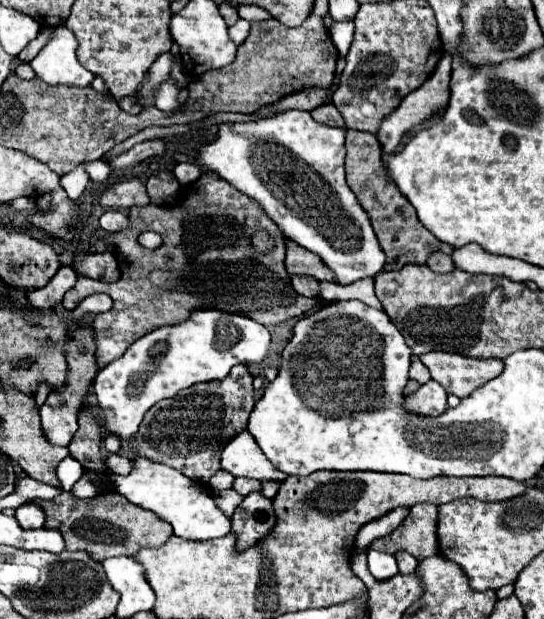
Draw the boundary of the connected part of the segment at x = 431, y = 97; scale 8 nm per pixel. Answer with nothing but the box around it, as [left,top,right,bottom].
[378,54,452,154]

